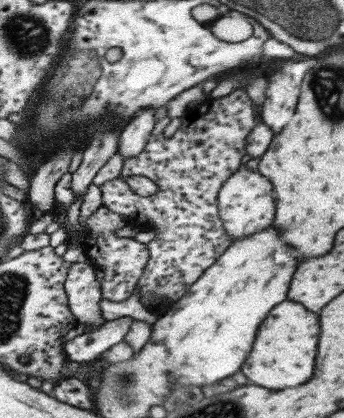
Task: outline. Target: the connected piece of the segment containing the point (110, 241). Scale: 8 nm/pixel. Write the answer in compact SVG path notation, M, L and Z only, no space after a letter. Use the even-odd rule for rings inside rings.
M101 205L90 217L87 217L86 236L80 241L88 260L103 273L101 285L101 297L108 301L124 301L135 291L135 285L141 276L142 270L148 259L146 244L140 243L134 238L116 237L116 229L122 229L128 223L121 215L106 209Z

